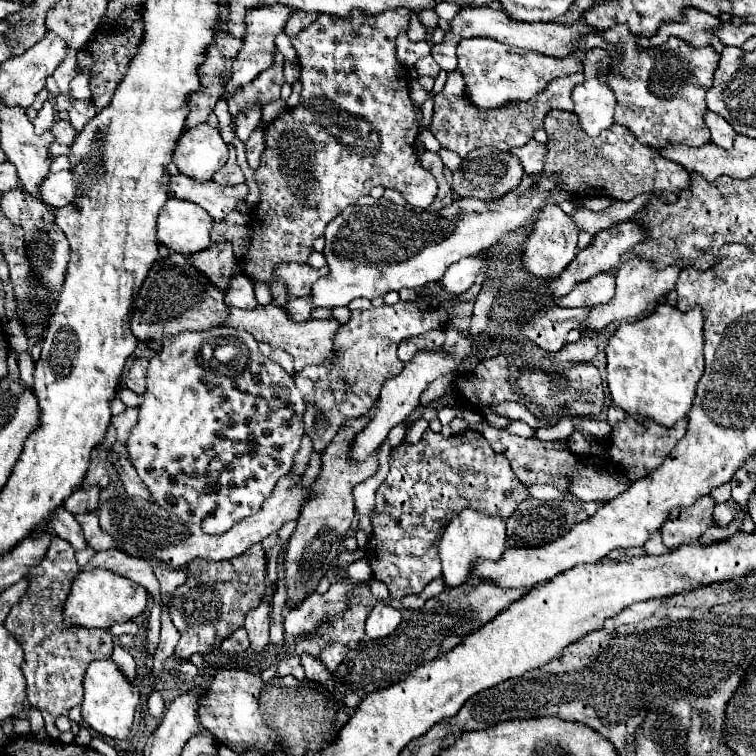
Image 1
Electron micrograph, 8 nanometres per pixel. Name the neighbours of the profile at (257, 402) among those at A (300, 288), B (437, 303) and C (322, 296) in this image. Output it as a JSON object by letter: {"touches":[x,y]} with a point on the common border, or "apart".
{"A":"apart","B":{"touches":[304,406]},"C":"apart"}

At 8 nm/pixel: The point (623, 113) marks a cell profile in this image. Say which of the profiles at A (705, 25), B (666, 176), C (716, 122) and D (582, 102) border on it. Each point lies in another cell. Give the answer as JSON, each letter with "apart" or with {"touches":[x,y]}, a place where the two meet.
{"A":{"touches":[666,43]},"B":{"touches":[634,135]},"C":{"touches":[706,125]},"D":{"touches":[615,99]}}

